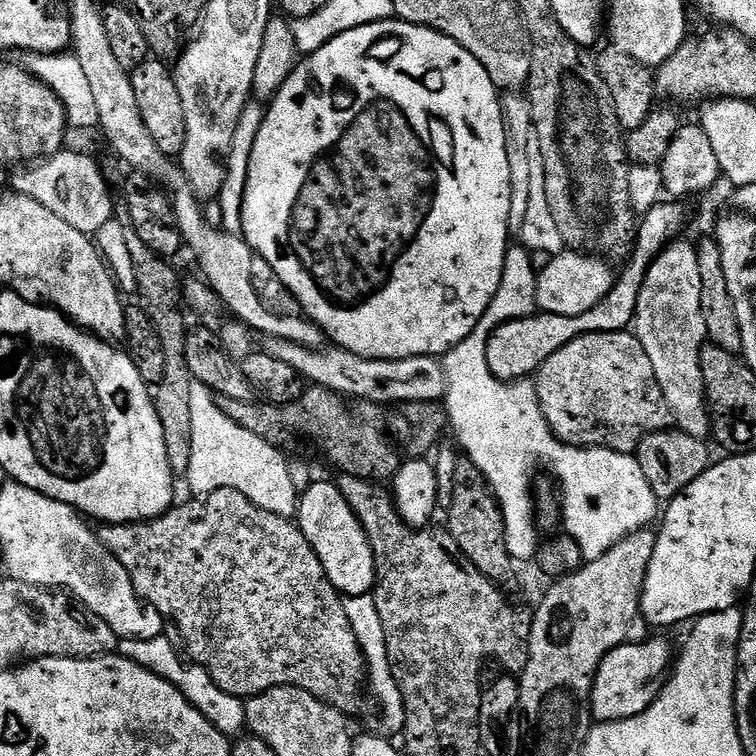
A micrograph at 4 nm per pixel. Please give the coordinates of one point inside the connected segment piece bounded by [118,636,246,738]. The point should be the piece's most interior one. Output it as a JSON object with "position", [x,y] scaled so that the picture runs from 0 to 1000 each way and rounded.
{"position":[299,942]}

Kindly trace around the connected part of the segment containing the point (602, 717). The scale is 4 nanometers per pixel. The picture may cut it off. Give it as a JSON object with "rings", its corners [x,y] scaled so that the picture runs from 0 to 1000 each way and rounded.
{"rings":[[[862,847],[858,852],[819,852],[794,874],[791,892],[783,909],[783,951],[806,958],[813,952],[839,950],[849,944],[873,922],[884,902],[892,878],[892,857],[878,847]]]}

